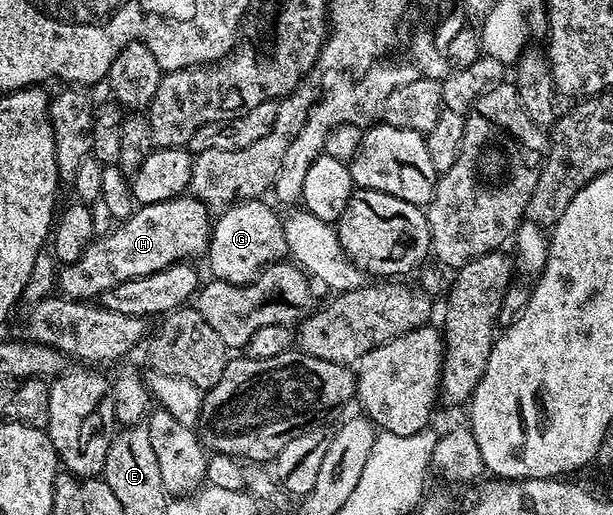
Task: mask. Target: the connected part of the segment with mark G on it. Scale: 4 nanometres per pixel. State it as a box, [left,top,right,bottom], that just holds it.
[205,198,288,283]

